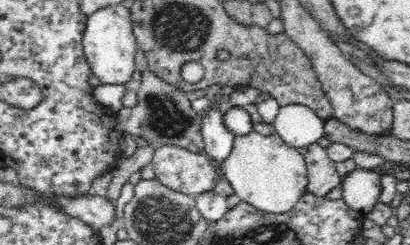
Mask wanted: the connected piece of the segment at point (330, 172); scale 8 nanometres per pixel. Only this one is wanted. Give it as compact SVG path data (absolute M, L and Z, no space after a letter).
M318 143L306 147L305 156L305 162L308 166L306 193L325 197L341 184L343 176L337 171L337 166L328 156L327 150Z

